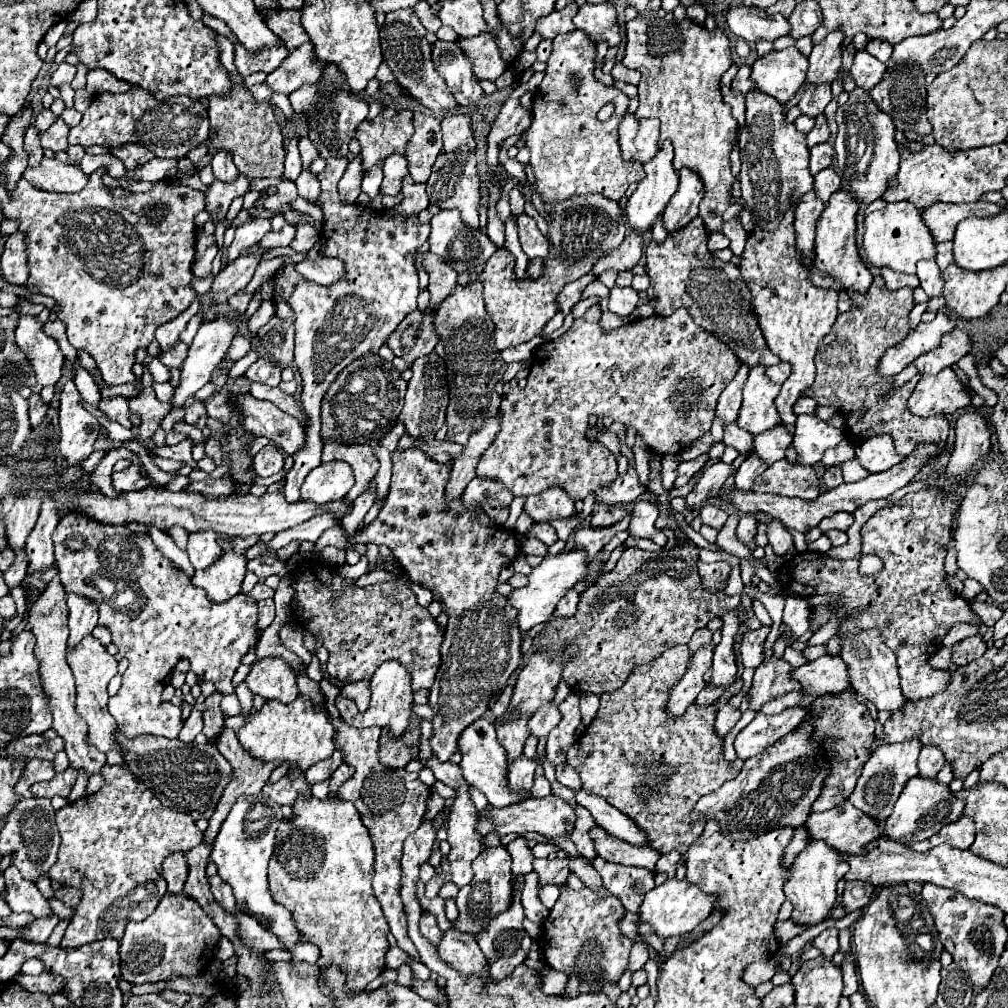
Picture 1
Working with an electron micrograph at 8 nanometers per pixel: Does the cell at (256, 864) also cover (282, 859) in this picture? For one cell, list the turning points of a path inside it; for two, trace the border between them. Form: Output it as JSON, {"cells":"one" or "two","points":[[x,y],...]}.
{"cells":"two","points":[[282,819],[276,833],[276,847],[273,850],[273,855],[268,865],[269,892],[273,895],[275,902],[284,906],[291,913]]}

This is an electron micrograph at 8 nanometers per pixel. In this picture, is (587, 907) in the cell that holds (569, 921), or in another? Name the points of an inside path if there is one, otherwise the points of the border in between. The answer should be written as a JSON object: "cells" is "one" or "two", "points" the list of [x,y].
{"cells":"one","points":[[576,918]]}

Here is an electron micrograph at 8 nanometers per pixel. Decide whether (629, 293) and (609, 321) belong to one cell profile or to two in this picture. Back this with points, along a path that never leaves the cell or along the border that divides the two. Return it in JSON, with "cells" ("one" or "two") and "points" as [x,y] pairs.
{"cells":"two","points":[[609,309],[609,312],[613,312],[613,314],[617,314],[622,317],[629,317]]}

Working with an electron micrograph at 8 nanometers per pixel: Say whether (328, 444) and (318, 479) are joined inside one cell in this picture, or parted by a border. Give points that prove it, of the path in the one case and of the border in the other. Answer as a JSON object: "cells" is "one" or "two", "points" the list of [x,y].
{"cells":"two","points":[[323,462],[342,460],[351,466],[354,474],[354,486],[345,496],[345,499]]}

